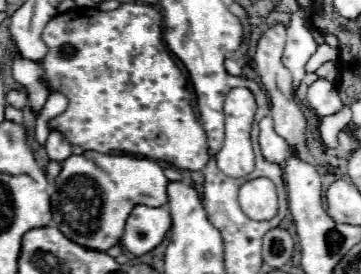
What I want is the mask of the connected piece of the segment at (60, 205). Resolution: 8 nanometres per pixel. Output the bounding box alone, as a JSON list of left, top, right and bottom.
[50,151,168,251]

